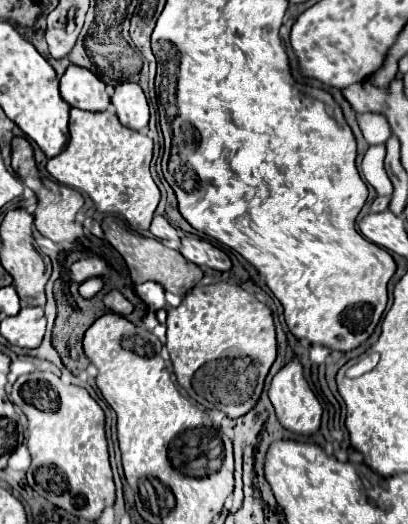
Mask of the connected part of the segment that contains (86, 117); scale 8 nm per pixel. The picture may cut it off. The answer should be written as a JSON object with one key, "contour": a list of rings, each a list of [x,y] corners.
{"contour":[[[71,108],[69,128],[71,140],[61,154],[47,160],[47,172],[57,182],[87,192],[99,212],[124,219],[135,232],[149,230],[153,212],[159,204],[159,188],[149,174],[153,140],[125,128],[113,108],[105,112]]]}

